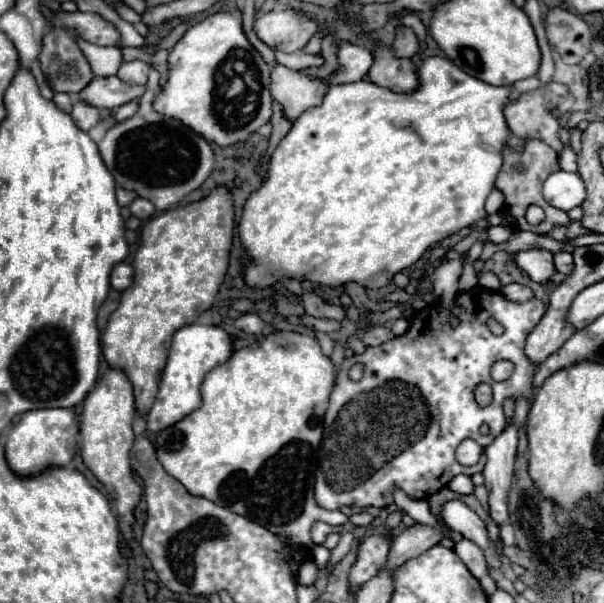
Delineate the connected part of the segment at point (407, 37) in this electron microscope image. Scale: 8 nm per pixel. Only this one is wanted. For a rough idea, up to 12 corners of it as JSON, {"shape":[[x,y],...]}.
{"shape":[[396,26],[392,44],[398,58],[418,52],[418,38],[408,26]]}

